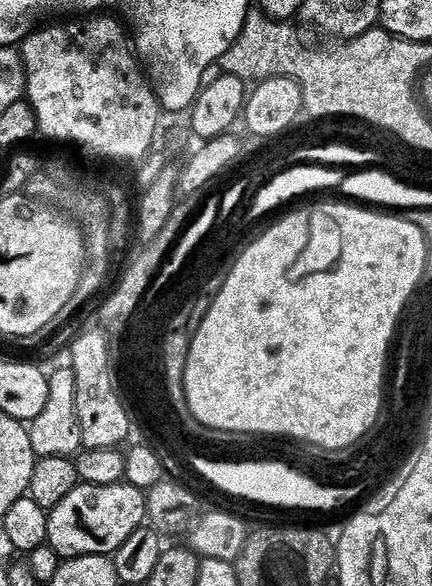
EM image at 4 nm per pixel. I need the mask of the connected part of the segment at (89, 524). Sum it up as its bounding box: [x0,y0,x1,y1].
[46,481,146,561]

